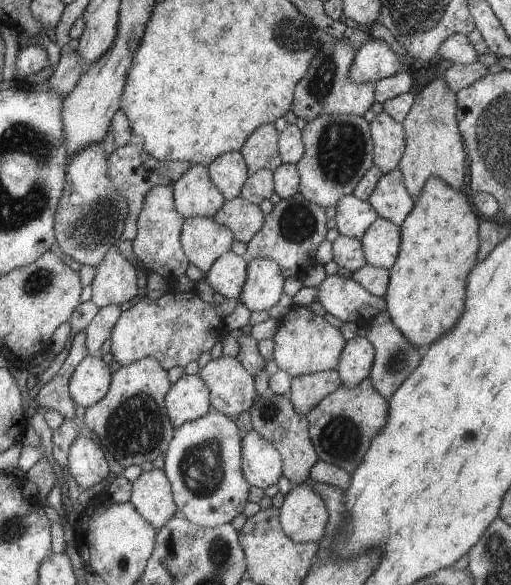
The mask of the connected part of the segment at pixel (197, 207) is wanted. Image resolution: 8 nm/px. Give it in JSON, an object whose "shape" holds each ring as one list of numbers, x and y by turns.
{"shape":[[202,164,192,167,172,185,173,197,178,197,178,209,186,217,213,218,225,205,225,199,212,183,209,168]]}

